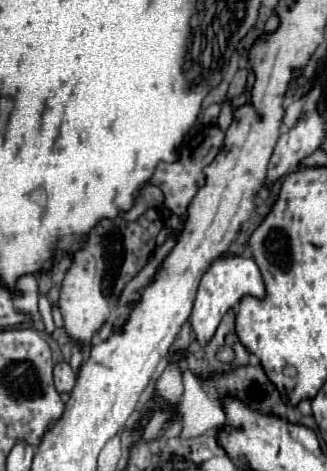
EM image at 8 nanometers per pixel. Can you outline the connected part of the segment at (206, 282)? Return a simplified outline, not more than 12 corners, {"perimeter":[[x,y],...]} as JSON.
{"perimeter":[[219,257],[191,313],[197,341],[247,295],[265,297],[257,263]]}

